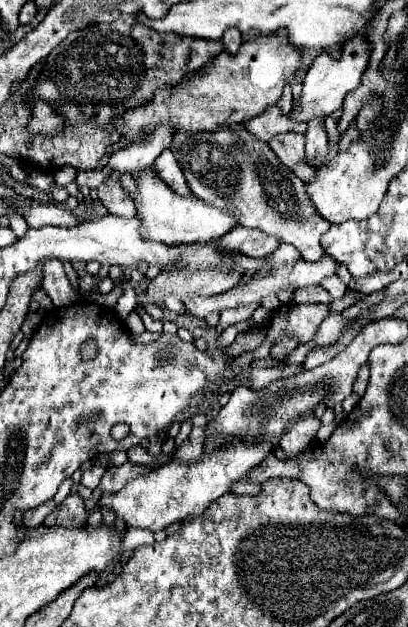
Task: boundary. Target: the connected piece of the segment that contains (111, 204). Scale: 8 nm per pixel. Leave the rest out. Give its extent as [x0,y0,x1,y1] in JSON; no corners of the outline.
[98,177,134,217]

